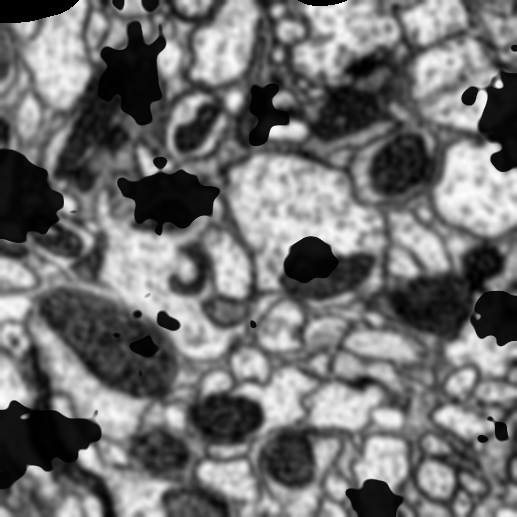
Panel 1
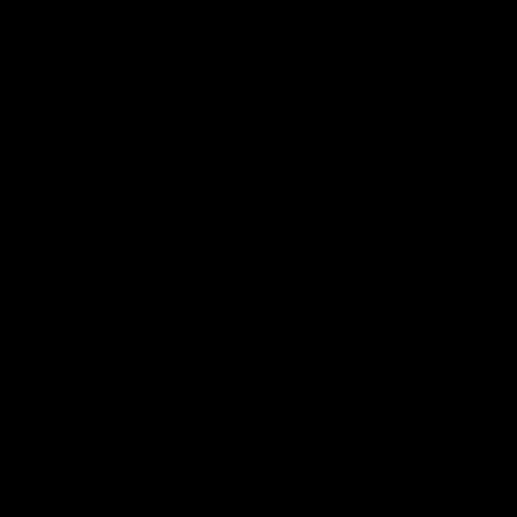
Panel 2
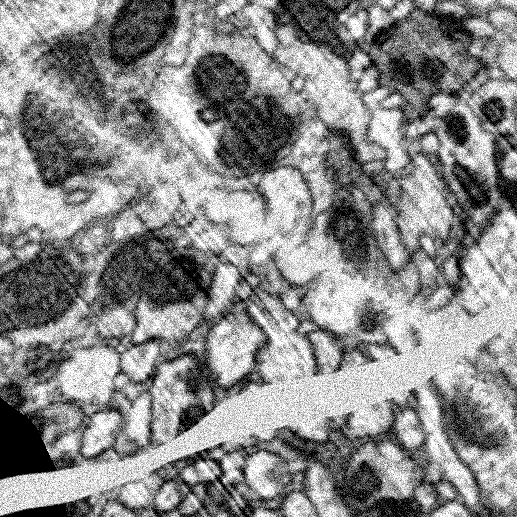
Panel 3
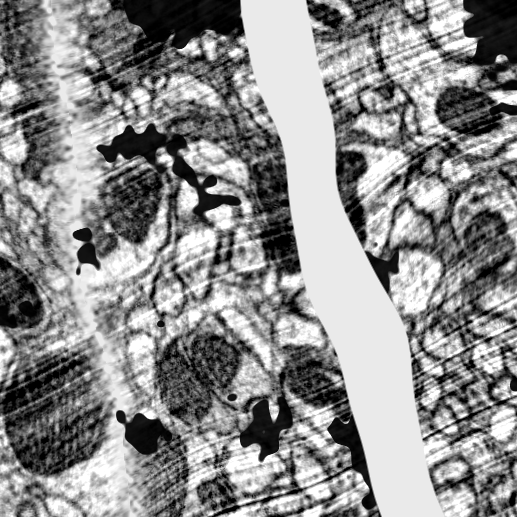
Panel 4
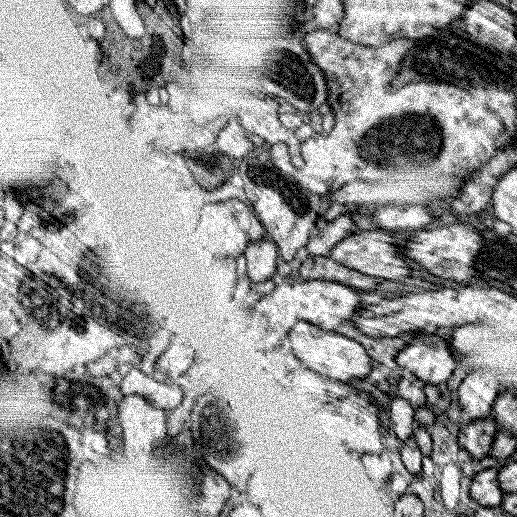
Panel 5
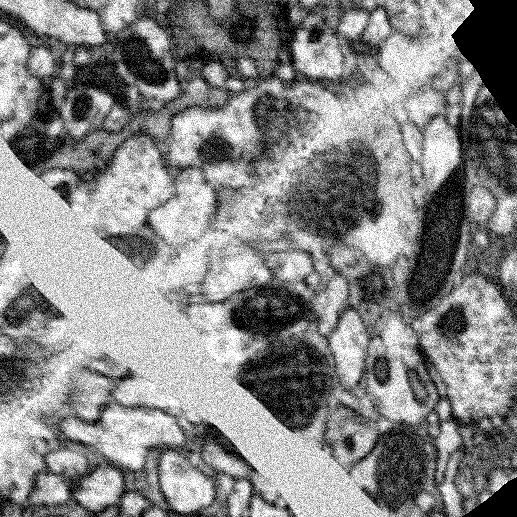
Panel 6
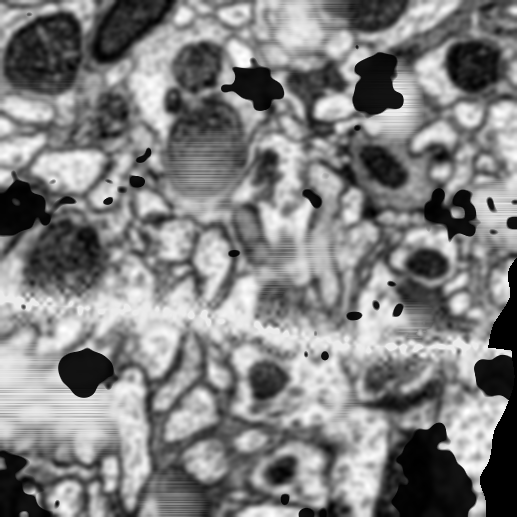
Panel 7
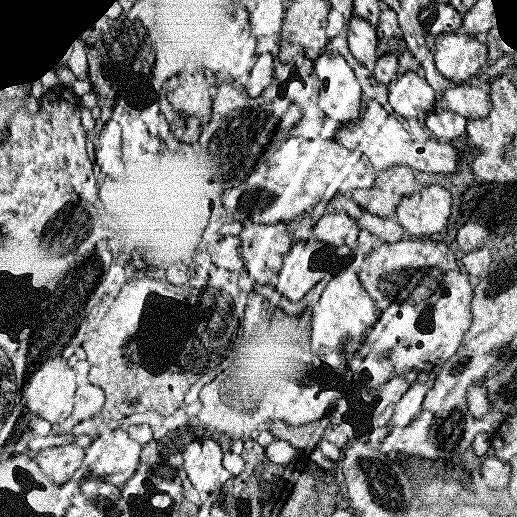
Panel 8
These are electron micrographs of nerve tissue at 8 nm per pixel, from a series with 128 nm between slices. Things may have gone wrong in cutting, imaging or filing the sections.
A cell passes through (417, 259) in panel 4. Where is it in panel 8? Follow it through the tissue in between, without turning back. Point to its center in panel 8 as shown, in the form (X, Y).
(293, 176)

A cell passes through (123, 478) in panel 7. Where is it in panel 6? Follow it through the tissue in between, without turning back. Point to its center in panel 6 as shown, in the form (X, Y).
(120, 444)

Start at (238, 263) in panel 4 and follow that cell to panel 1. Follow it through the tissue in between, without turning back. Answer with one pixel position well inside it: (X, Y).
(321, 332)

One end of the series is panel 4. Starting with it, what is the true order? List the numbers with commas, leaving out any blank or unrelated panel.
4, 3, 5, 7, 8, 6, 1

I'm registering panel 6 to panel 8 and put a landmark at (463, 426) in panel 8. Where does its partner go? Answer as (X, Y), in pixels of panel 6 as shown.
(68, 114)

